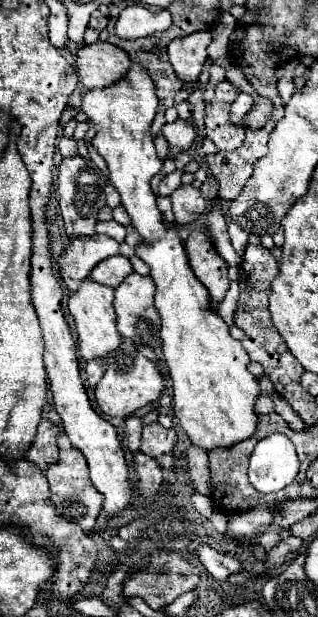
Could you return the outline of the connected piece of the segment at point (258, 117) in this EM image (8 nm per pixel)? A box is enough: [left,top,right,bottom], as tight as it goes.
[244,99,272,131]

